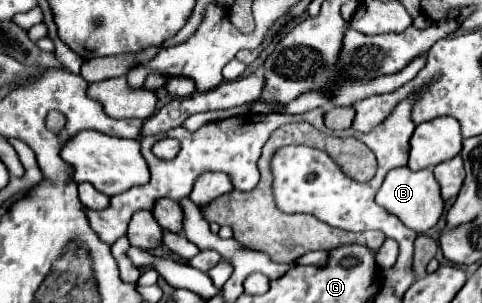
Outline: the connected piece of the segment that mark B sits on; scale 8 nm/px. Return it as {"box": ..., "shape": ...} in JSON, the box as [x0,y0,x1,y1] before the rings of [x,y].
{"box":[375,165,443,233],"shape":[[[407,165],[405,167],[397,167],[391,169],[375,197],[375,201],[385,207],[389,213],[397,215],[409,229],[423,233],[427,229],[431,229],[441,213],[443,213],[443,199],[441,199],[441,191],[439,191],[439,183],[433,177],[433,173],[429,169],[423,171],[411,171]]]}

